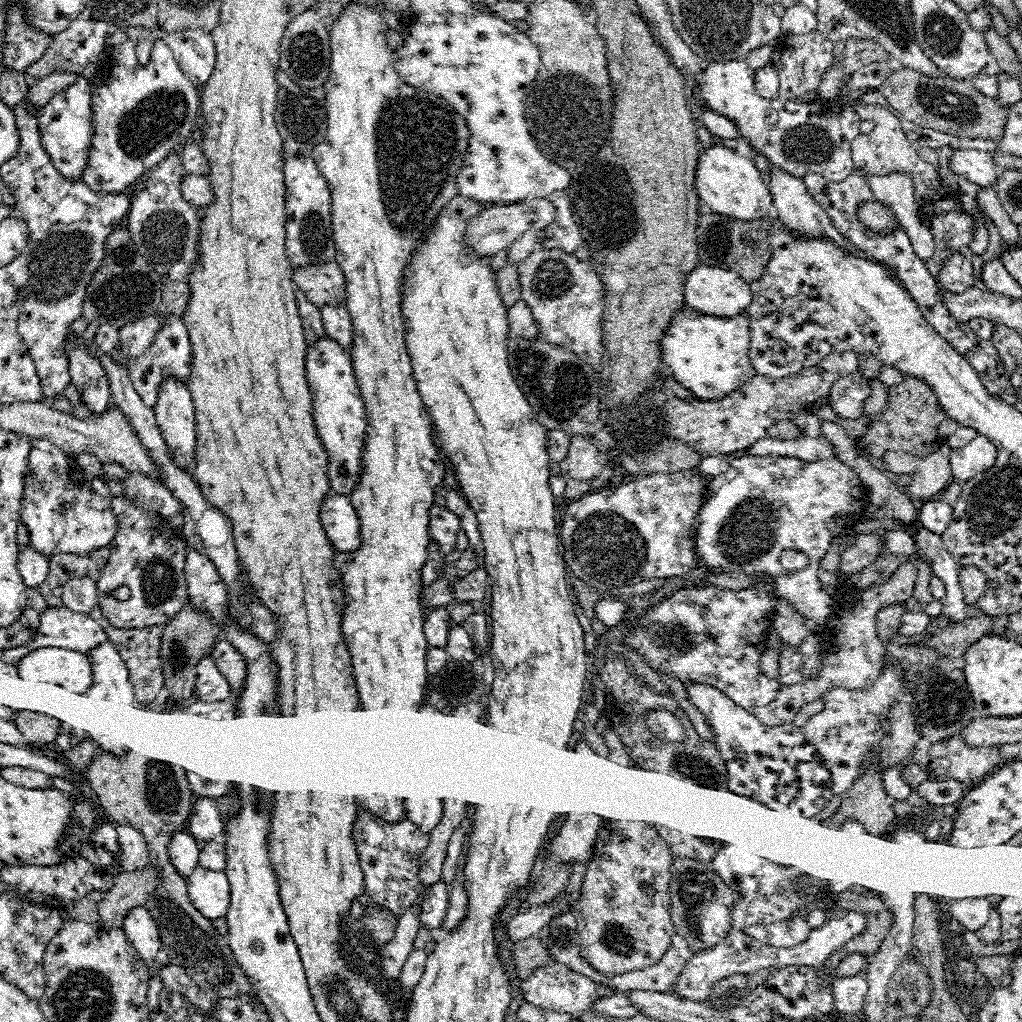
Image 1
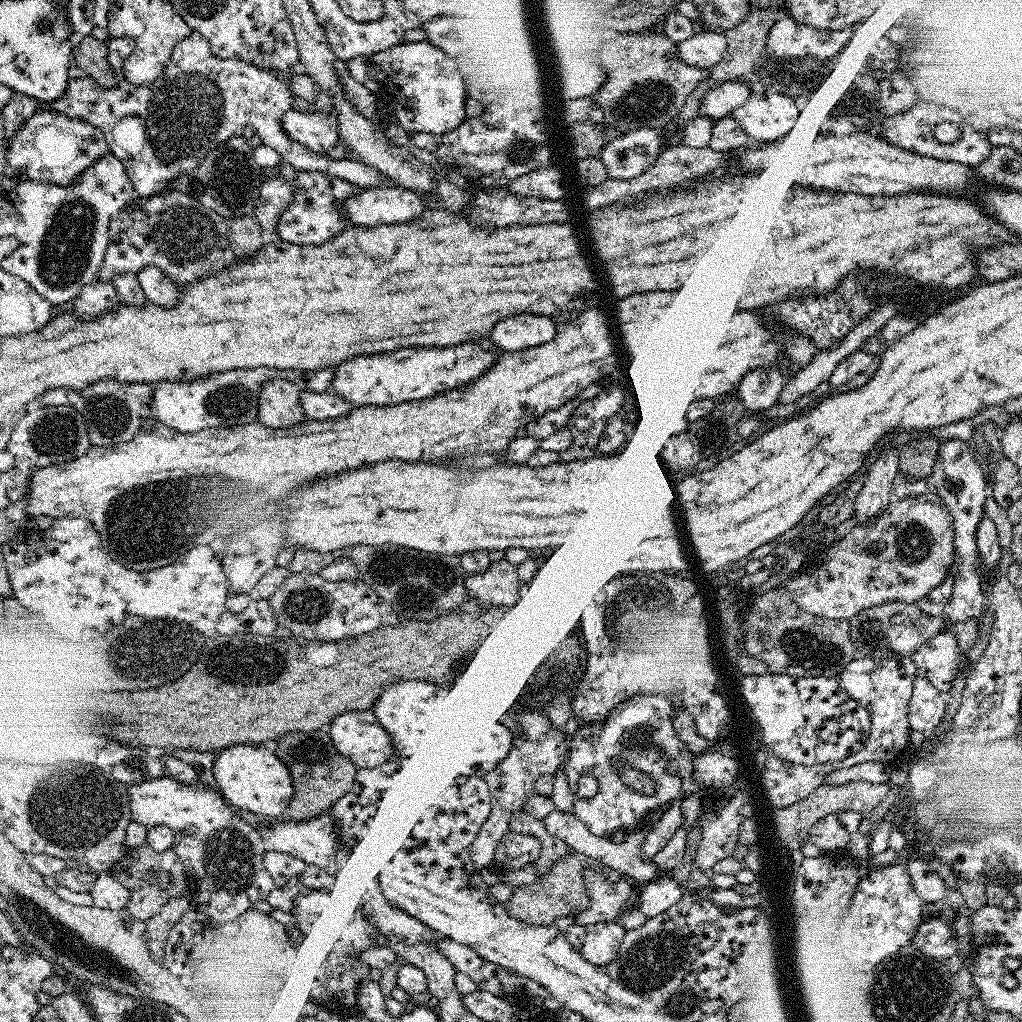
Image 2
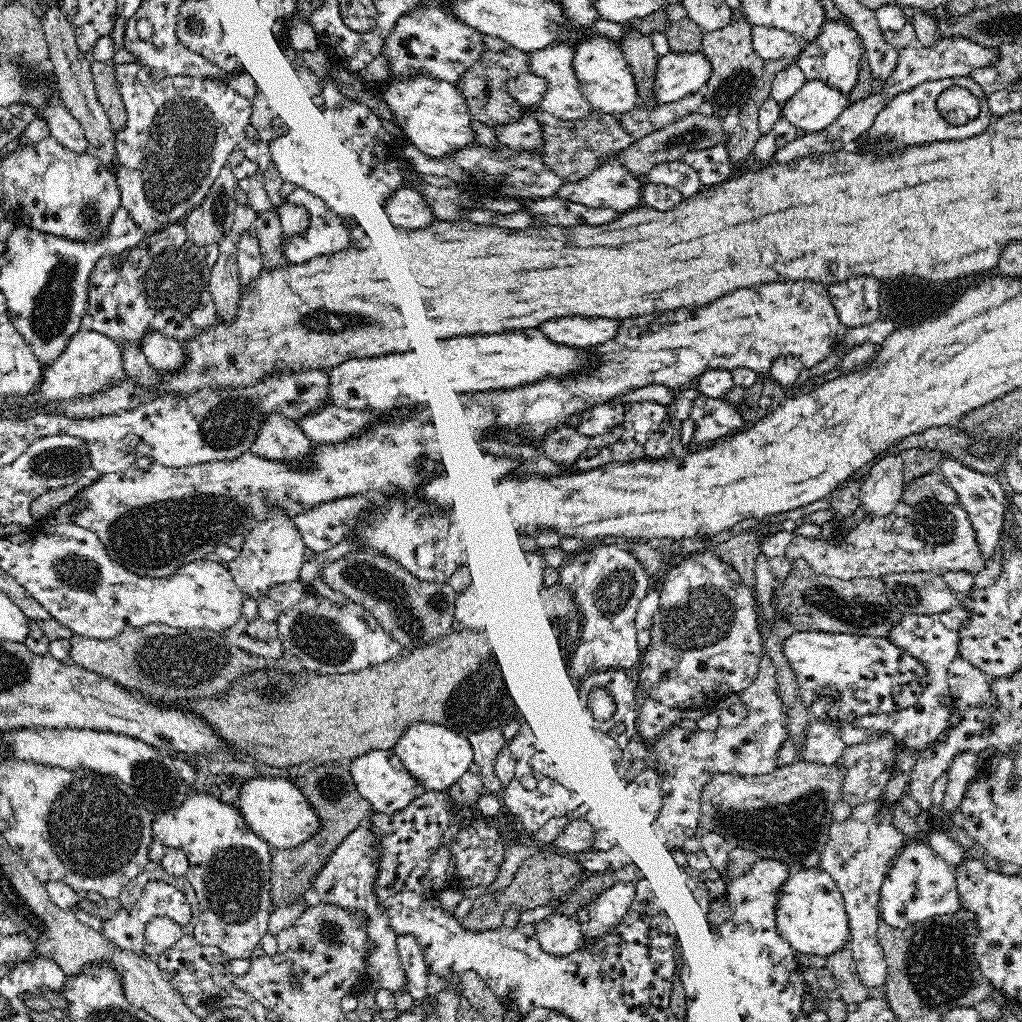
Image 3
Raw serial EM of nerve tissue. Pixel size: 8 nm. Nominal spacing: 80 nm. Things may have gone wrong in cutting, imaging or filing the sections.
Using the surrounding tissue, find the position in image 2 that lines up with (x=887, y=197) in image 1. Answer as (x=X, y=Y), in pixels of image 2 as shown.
(x=303, y=927)

